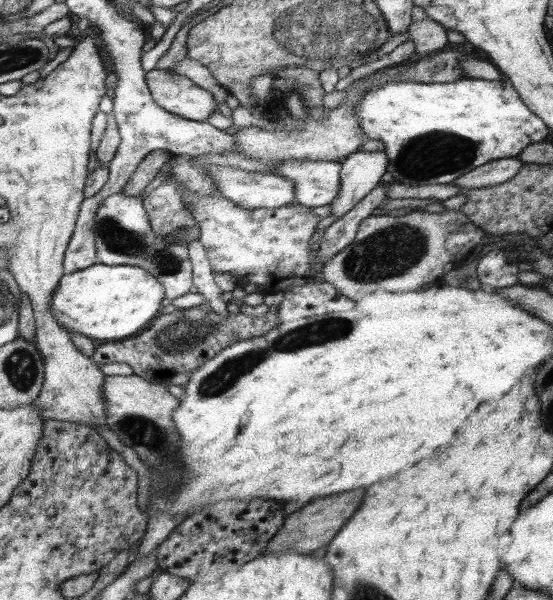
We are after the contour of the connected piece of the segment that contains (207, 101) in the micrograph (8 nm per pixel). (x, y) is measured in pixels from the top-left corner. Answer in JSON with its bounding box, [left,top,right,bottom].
[147,69,217,123]

